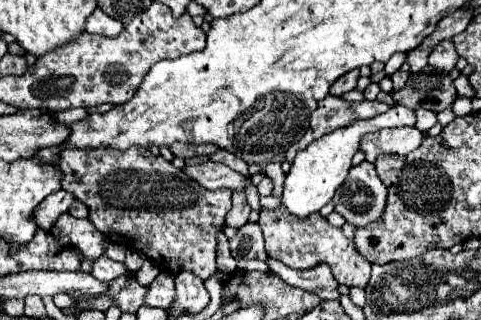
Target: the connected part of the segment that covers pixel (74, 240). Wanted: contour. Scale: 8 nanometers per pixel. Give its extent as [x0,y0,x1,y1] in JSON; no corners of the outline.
[51,213,109,259]

